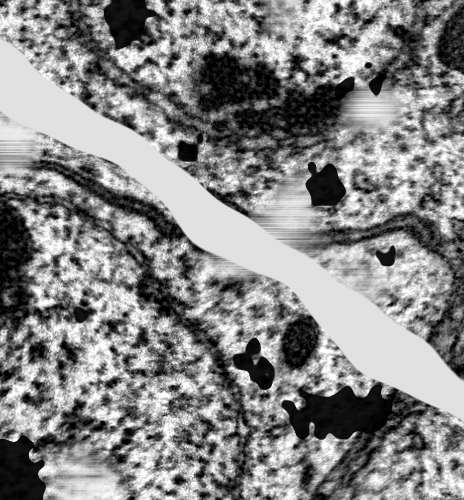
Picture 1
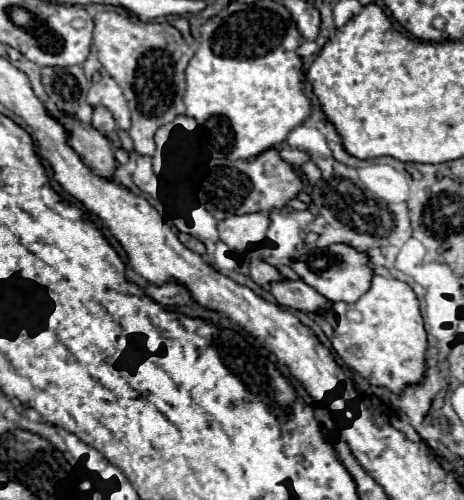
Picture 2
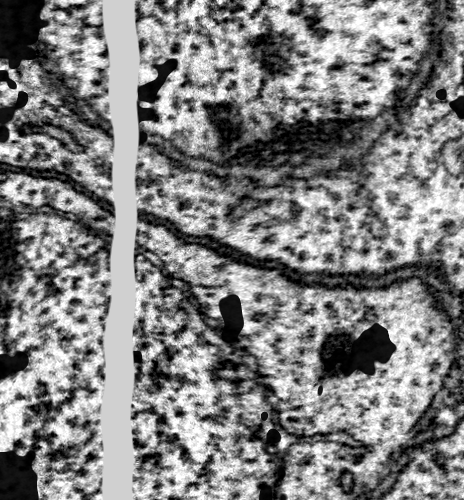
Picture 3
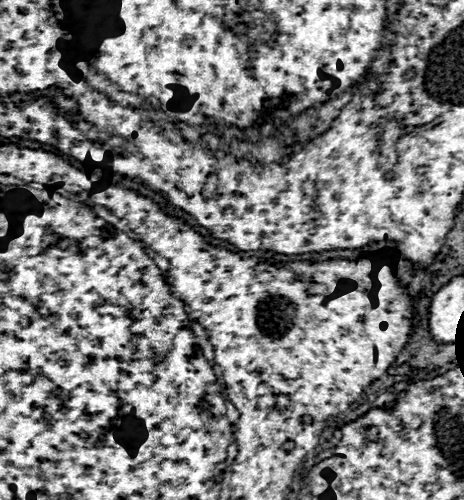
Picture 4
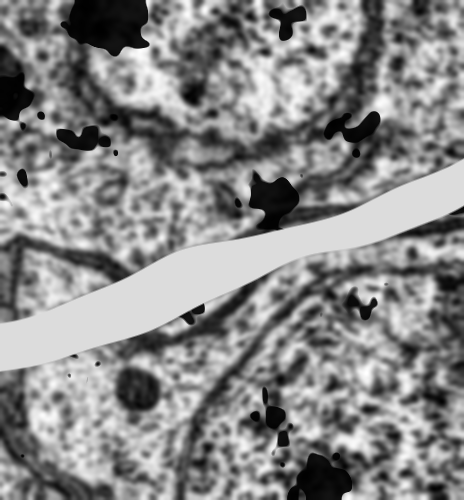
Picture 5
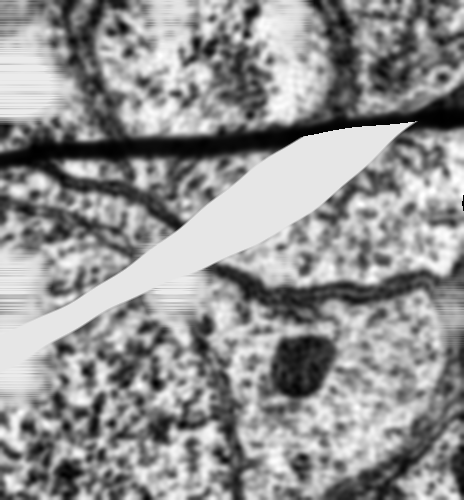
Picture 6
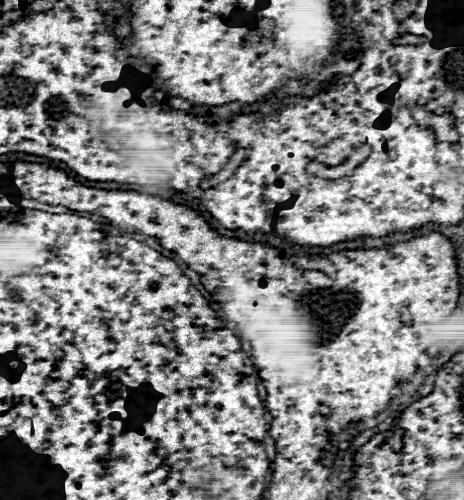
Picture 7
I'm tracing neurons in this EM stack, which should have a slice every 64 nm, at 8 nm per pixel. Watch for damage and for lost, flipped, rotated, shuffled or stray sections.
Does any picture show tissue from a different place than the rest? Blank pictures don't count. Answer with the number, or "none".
2

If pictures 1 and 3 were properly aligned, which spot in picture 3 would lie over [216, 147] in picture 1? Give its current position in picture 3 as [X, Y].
[219, 196]

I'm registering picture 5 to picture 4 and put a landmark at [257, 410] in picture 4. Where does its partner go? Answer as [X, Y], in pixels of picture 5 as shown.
[153, 478]

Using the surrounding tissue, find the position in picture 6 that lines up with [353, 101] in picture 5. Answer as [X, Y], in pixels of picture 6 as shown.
[86, 117]

